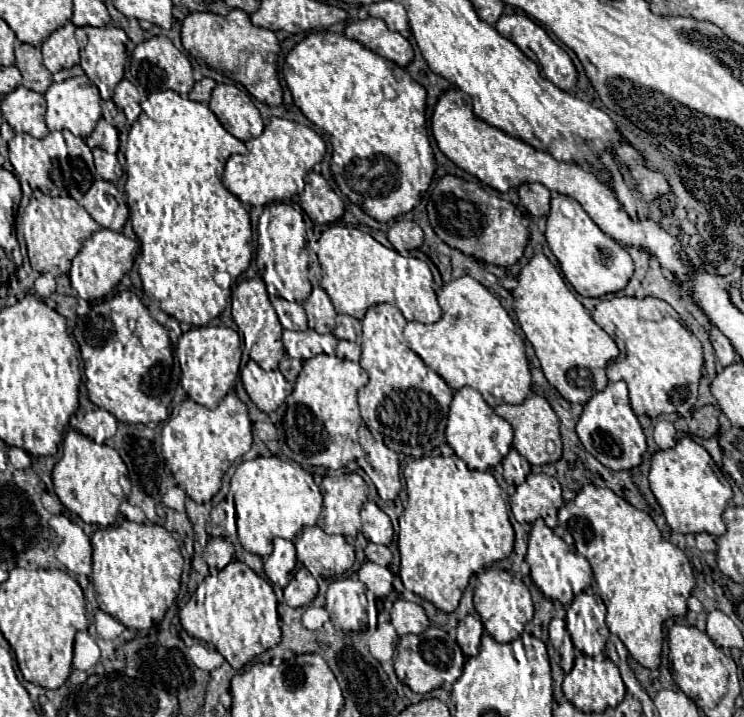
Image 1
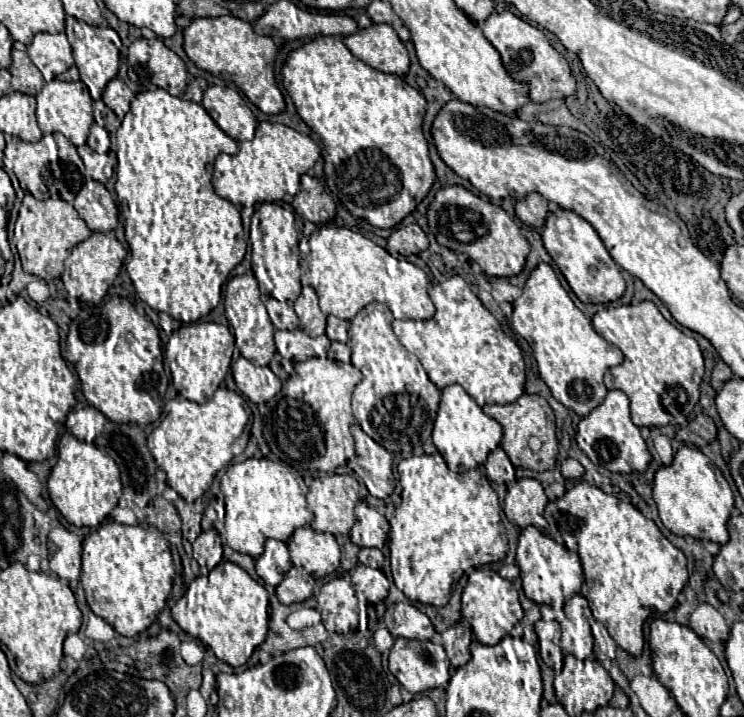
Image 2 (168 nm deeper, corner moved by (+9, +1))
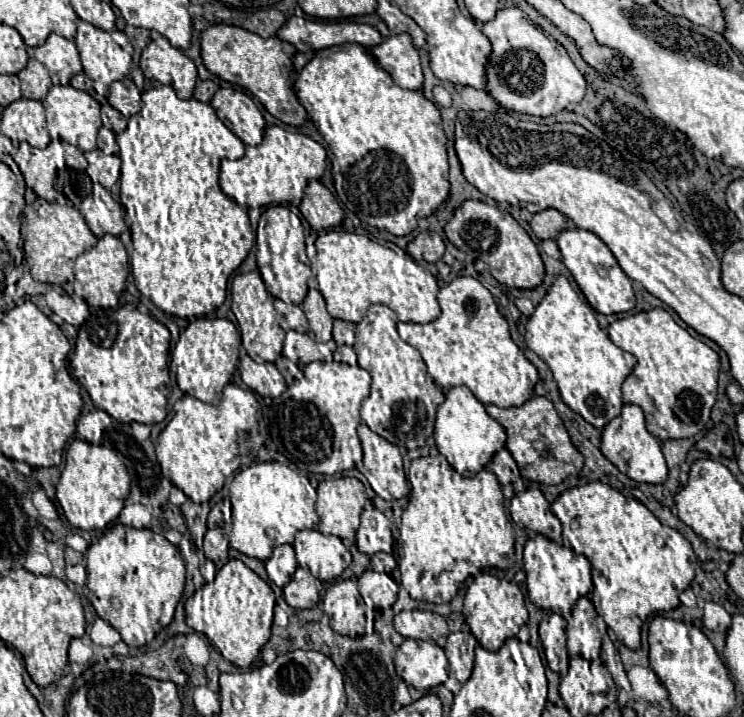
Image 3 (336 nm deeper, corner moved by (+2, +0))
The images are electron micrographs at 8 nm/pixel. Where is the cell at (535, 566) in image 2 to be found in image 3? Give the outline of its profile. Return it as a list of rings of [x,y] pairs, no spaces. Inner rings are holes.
[[[531,535],[527,539],[523,551],[523,562],[524,571],[527,573],[529,599],[545,611],[561,613],[565,619],[571,617],[571,609],[577,603],[577,599],[589,595],[589,591],[593,589],[591,565],[587,557],[577,555],[573,549],[557,545],[555,541],[543,535]]]

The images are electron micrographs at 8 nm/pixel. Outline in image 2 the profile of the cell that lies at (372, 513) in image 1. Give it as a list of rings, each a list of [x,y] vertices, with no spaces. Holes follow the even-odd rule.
[[[360,502],[354,514],[356,522],[352,526],[350,540],[360,548],[382,548],[390,530],[388,520],[366,502]]]

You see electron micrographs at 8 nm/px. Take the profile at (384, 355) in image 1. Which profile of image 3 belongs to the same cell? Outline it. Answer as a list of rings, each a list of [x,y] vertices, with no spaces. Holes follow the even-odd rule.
[[[371,305],[367,315],[355,327],[355,345],[358,364],[373,377],[371,393],[363,401],[363,421],[371,431],[389,443],[411,451],[423,447],[433,435],[437,407],[445,401],[445,393],[427,375],[425,361],[419,351],[407,345],[397,333],[397,315],[387,305]]]

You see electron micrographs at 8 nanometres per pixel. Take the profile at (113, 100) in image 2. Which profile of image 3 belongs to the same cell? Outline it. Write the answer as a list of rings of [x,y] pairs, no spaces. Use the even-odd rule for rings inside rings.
[[[129,77],[115,81],[109,91],[111,91],[109,105],[115,107],[117,111],[121,111],[125,117],[131,117],[141,111],[141,93]]]

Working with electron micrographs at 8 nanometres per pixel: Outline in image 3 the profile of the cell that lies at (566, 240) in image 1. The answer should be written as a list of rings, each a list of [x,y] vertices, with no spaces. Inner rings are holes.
[[[565,229],[557,237],[557,245],[561,249],[565,267],[571,271],[573,279],[577,281],[579,289],[583,291],[583,295],[587,297],[589,305],[595,311],[611,315],[611,313],[625,313],[635,307],[635,293],[631,279],[623,273],[611,249],[595,233],[587,229]]]

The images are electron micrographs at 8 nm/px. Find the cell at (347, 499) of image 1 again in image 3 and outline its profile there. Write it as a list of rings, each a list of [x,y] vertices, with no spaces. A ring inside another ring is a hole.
[[[355,477],[321,481],[317,487],[315,511],[319,515],[317,529],[325,535],[337,535],[351,547],[359,529],[359,515],[365,505],[365,487]]]

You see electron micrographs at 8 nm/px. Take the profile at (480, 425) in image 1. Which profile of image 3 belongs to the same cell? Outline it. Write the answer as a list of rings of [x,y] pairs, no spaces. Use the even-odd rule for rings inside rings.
[[[465,385],[447,391],[443,405],[437,409],[433,437],[439,453],[449,461],[455,471],[465,477],[473,477],[475,473],[479,473],[493,459],[493,455],[505,447],[507,441],[503,425],[487,415],[483,403],[479,403]]]

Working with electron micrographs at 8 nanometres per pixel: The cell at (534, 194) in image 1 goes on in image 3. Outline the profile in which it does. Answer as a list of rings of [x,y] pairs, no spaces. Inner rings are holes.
[[[545,209],[535,213],[531,219],[531,229],[539,239],[555,239],[567,227],[567,217],[557,209]]]

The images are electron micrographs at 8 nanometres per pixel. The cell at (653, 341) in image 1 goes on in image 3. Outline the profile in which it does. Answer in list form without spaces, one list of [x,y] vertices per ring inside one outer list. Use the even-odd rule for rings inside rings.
[[[661,307],[617,319],[609,325],[607,333],[617,347],[621,347],[621,349],[625,349],[625,351],[629,351],[631,355],[637,357],[635,369],[623,381],[623,401],[639,405],[643,409],[647,431],[661,441],[663,439],[685,439],[685,437],[693,437],[699,431],[703,431],[707,421],[709,421],[715,397],[717,397],[719,355],[709,345],[705,345],[701,339],[691,337]]]

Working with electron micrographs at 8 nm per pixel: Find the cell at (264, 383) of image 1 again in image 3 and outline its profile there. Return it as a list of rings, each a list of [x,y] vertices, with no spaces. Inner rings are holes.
[[[243,357],[239,363],[243,383],[261,397],[279,397],[285,391],[285,379],[273,363],[255,363],[251,357]]]

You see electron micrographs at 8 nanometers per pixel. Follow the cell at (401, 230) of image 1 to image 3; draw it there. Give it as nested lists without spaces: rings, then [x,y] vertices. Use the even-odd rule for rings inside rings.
[[[423,231],[419,233],[409,245],[407,245],[407,253],[417,259],[417,261],[427,261],[427,263],[435,263],[437,259],[441,259],[445,251],[445,243],[443,239],[433,233],[433,231]]]

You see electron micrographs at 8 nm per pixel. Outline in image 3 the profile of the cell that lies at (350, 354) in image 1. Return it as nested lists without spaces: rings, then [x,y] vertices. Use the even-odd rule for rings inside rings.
[[[338,346],[333,354],[333,360],[343,362],[349,365],[357,365],[357,354],[350,346]]]

